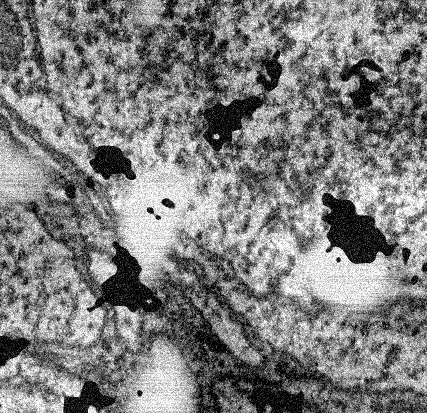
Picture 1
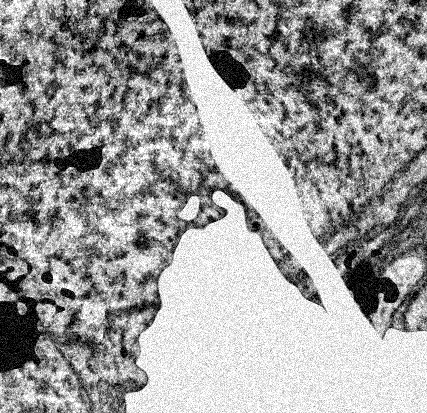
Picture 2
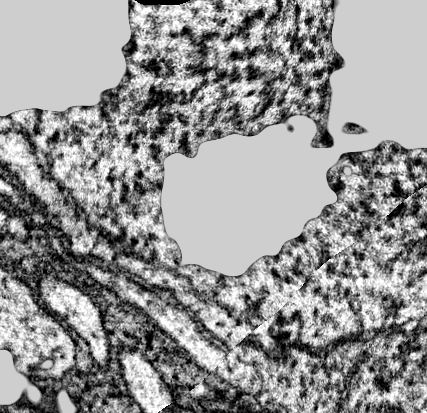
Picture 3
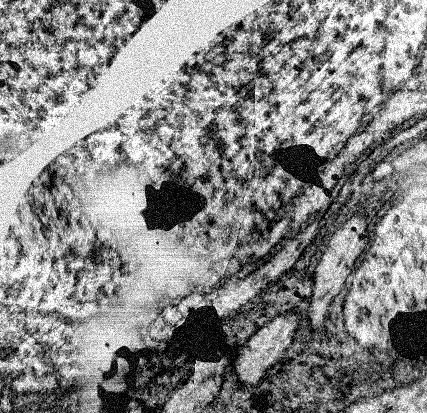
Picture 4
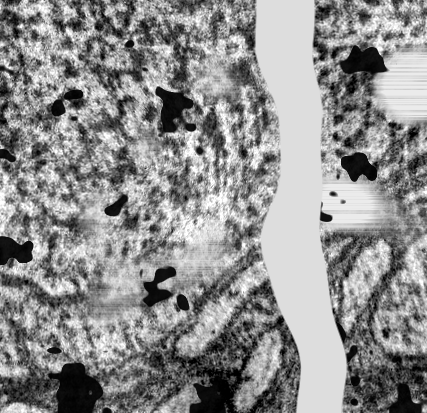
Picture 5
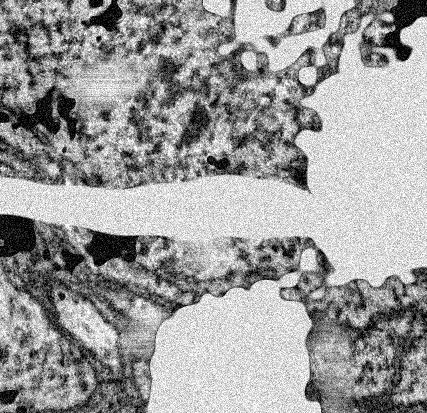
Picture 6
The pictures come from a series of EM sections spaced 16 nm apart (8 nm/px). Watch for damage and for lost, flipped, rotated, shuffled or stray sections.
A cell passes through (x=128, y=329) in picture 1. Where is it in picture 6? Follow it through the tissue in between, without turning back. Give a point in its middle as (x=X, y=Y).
(x=76, y=317)

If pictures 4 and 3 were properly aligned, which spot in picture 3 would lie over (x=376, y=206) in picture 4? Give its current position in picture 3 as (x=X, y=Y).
(x=22, y=266)

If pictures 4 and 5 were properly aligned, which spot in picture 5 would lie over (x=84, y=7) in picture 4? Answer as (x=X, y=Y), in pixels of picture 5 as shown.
(x=110, y=9)

